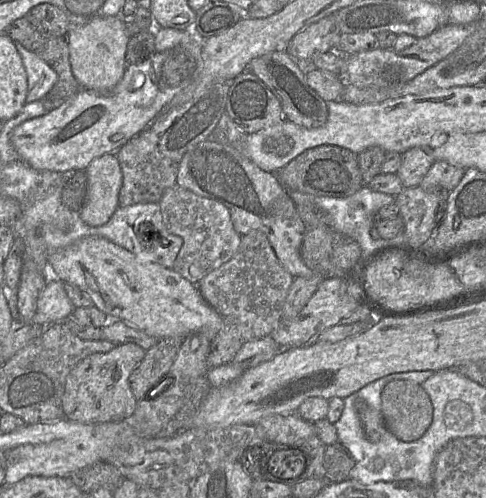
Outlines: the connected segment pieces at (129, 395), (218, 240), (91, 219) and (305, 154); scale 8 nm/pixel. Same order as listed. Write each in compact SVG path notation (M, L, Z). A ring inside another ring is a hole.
M124 343L115 345L109 352L84 358L67 376L63 400L65 418L82 423L129 421L138 403L129 379L146 351L140 345Z
M176 184L163 192L159 206L165 230L183 239L173 268L191 283L199 284L237 252L242 236L234 229L230 213L223 204Z
M107 153L93 159L86 168L86 175L85 203L80 215L87 225L102 226L119 206L123 176L117 154Z
M320 145L303 151L291 160L277 172L277 178L288 191L343 199L353 195L364 185L357 158L357 154L348 149Z

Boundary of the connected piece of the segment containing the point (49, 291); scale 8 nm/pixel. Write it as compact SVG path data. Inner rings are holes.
M52 277L38 299L34 324L49 326L64 322L74 309L75 306L66 292L65 282Z

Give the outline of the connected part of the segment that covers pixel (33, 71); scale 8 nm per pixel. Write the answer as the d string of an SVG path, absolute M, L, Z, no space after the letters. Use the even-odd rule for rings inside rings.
M18 42L14 43L27 74L28 90L26 103L42 100L56 84L58 75L53 68L34 52Z

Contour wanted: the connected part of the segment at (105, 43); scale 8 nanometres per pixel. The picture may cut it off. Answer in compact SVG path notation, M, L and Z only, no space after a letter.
M121 16L95 17L81 26L70 26L67 40L71 71L80 87L98 94L109 94L122 79L129 42L127 20Z

